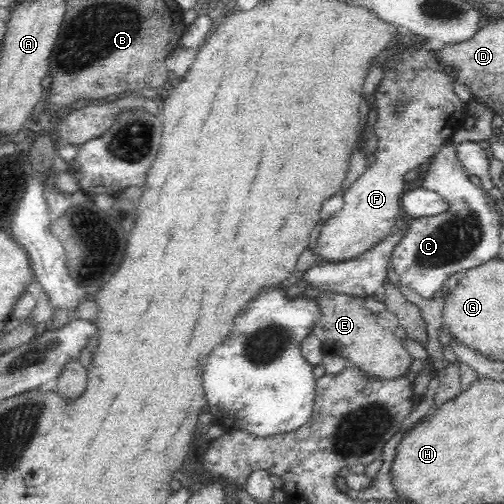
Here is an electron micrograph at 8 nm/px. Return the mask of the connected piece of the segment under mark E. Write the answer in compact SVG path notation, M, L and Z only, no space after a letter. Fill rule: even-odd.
M324 291L314 300L320 307L320 318L313 333L322 341L325 355L340 356L348 366L358 367L382 382L400 379L406 374L413 357L394 336L392 329L379 324L379 317L366 308L363 297Z

